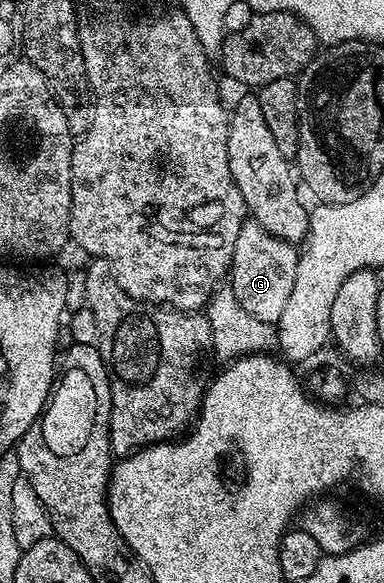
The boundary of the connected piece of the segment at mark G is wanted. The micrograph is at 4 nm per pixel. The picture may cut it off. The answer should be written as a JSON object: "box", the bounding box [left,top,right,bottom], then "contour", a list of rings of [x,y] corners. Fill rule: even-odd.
{"box":[229,222,299,325],"contour":[[[245,222],[239,227],[235,245],[231,251],[229,265],[229,287],[231,293],[261,322],[278,325],[281,310],[285,310],[285,302],[289,302],[289,294],[293,294],[293,278],[299,265],[299,252],[296,245],[285,242],[254,222]]]}

